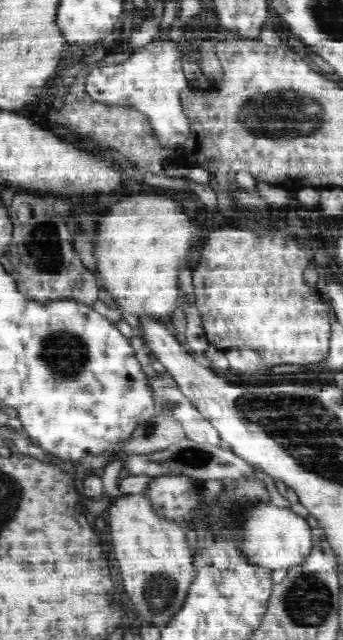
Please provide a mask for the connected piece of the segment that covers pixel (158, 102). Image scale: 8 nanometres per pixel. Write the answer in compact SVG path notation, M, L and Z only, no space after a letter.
M170 33L164 39L161 38L162 34L157 34L150 44L136 53L131 52L122 64L92 67L84 76L84 93L94 102L137 108L147 116L150 126L156 131L156 137L172 153L181 147L181 142L191 128L180 99L183 86L186 86L180 60L182 55L180 49L170 40Z

